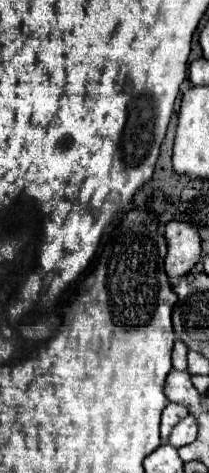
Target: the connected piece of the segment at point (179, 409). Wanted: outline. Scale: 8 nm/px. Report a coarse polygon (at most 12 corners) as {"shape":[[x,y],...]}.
{"shape":[[170,403],[162,413],[162,441],[168,437],[174,425],[188,415],[182,405]]}

